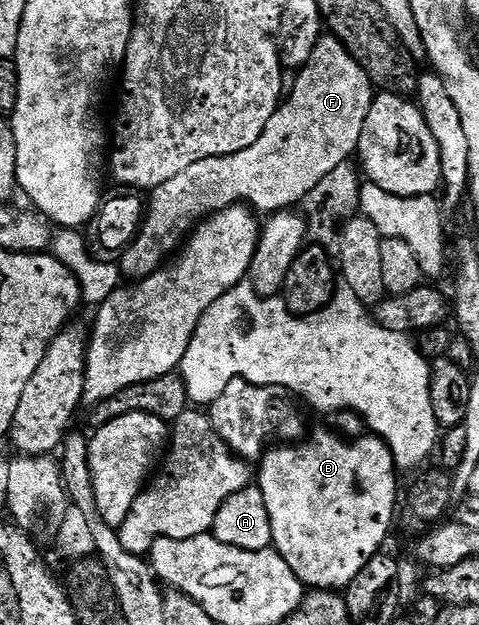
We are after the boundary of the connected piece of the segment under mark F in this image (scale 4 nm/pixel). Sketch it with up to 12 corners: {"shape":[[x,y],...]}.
{"shape":[[323,36],[257,144],[150,191],[119,256],[158,272],[209,214],[298,207],[358,151],[373,101]]}

